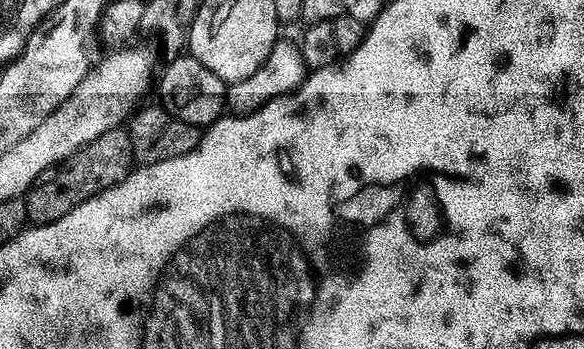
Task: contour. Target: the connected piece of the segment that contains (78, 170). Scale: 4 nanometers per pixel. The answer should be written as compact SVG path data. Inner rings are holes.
M120 127L105 131L105 135L81 147L27 190L27 216L35 225L48 225L50 221L61 219L61 215L85 203L85 199L96 197L101 191L124 181L134 165L133 145L127 129Z

